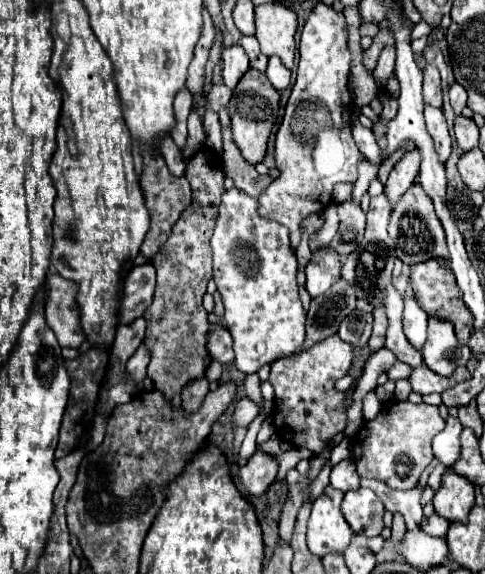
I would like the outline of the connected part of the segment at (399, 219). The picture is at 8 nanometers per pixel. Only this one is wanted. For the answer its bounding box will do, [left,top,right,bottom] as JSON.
[389,184,449,266]

